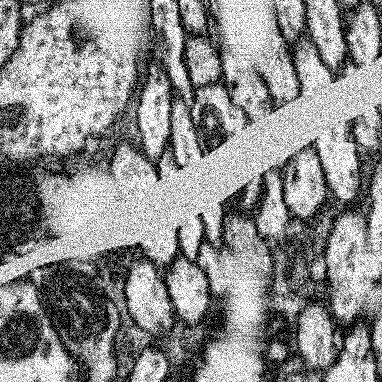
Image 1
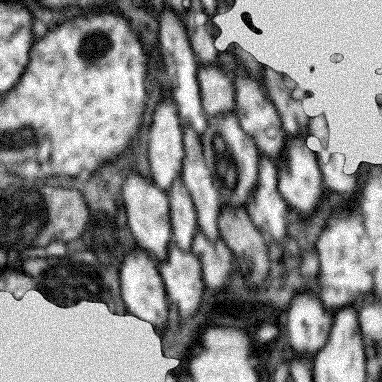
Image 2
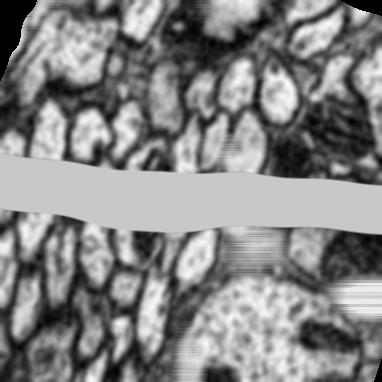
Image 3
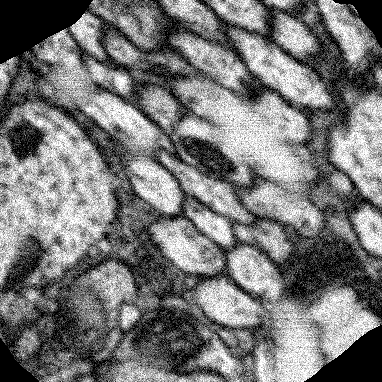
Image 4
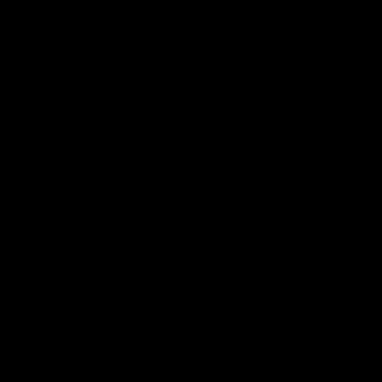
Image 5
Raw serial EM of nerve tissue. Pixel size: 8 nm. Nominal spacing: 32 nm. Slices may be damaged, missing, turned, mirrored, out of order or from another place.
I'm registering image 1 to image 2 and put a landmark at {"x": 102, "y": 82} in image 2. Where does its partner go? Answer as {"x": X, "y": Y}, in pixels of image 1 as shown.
{"x": 94, "y": 64}

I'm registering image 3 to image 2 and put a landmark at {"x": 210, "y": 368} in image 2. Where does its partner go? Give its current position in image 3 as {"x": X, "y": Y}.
{"x": 245, "y": 9}

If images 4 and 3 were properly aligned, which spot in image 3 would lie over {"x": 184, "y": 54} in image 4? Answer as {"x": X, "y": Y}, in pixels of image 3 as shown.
{"x": 67, "y": 281}

